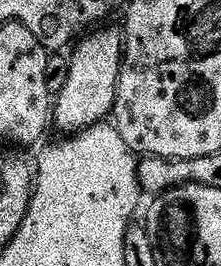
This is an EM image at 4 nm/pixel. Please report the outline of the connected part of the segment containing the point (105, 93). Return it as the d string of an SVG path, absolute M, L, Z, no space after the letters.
M120 30L96 31L89 33L94 35L86 34L72 48L74 51L69 59L69 72L65 75L65 84L58 95L56 92L56 103L51 115L55 120L55 127L65 131L61 133L80 133L97 123L106 122L112 116L123 58L123 35Z

